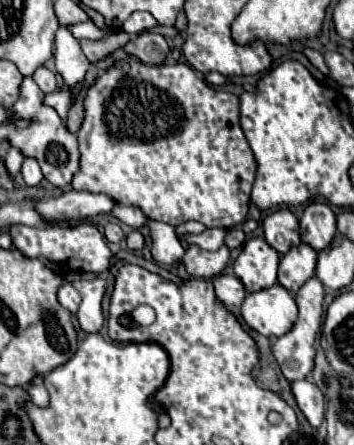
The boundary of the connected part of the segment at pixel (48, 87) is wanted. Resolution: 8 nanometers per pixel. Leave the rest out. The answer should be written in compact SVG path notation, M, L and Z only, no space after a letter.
M39 67L39 69L35 71L33 79L35 79L35 83L39 85L39 89L41 89L43 93L53 93L53 91L57 91L57 81L55 81L55 75L53 75L49 69Z

